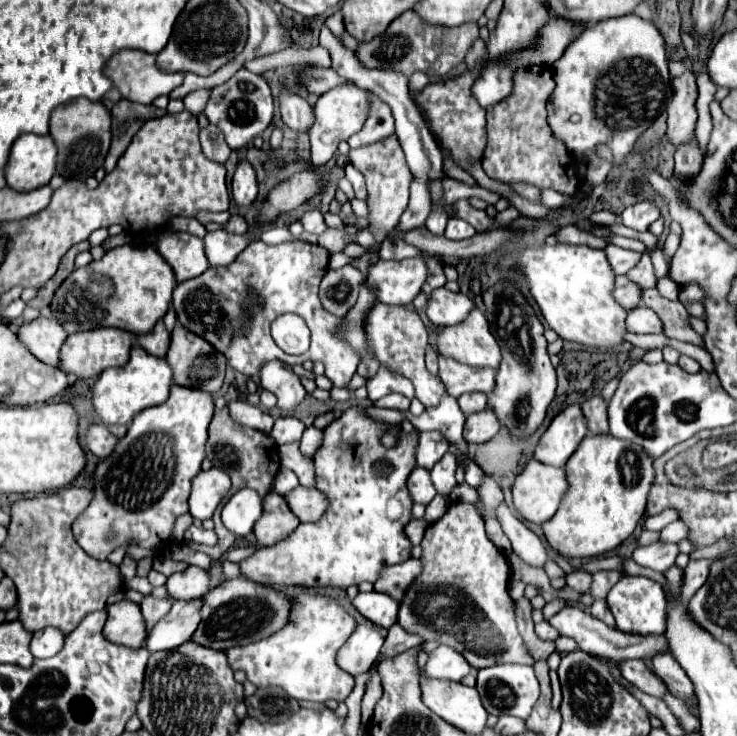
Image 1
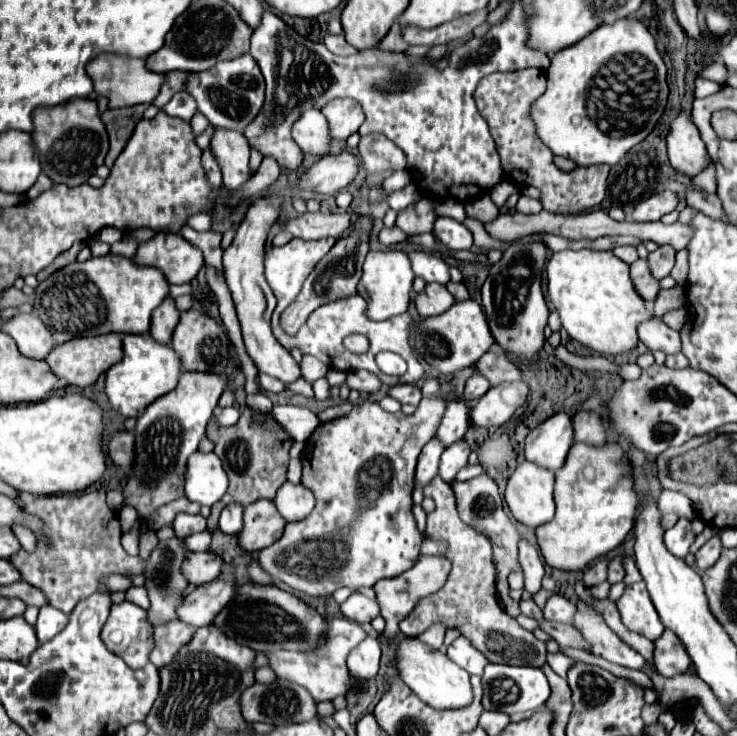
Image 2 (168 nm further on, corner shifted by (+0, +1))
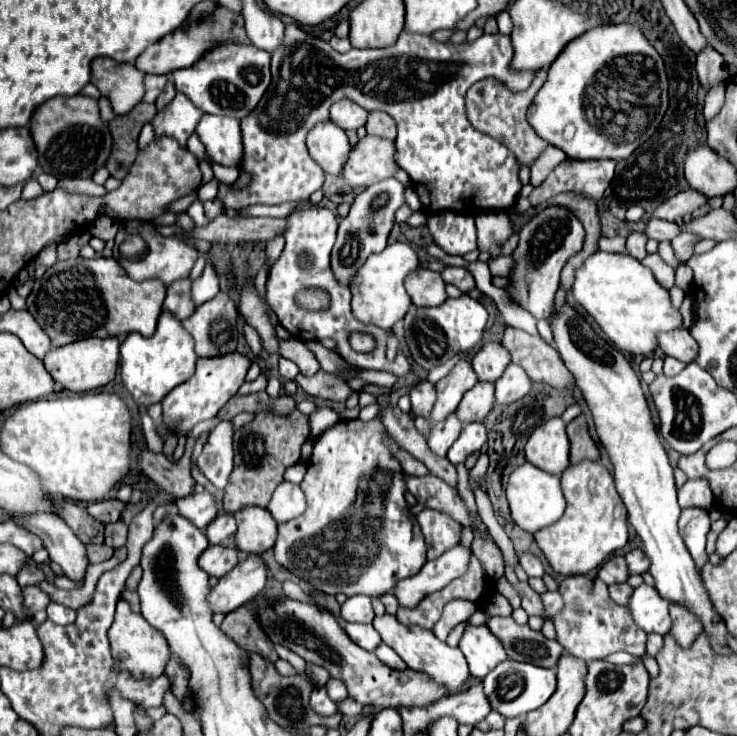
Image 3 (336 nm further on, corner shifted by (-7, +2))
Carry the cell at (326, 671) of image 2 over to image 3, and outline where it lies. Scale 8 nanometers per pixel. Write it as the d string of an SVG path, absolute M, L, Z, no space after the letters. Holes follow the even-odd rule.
M346 623L346 633L348 633L348 637L352 637L352 641L356 645L360 645L362 649L368 649L368 651L374 651L378 647L378 643L382 641L372 625Z

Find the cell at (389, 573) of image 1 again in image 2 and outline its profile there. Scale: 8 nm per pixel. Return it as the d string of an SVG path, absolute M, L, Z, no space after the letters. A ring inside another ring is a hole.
M419 556L419 560L415 562L415 566L409 568L407 572L403 572L401 576L381 580L381 582L377 582L373 586L375 592L377 592L377 602L379 602L379 608L381 608L381 616L387 622L387 626L385 626L385 638L393 638L399 632L399 622L415 608L415 604L421 598L437 592L445 584L449 572L451 572L449 558L445 558L445 556Z

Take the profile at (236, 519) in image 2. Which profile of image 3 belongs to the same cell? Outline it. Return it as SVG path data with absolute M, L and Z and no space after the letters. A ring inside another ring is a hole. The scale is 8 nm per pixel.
M222 513L222 515L218 515L218 517L208 525L206 537L208 537L208 541L210 541L212 545L224 543L224 541L228 541L228 539L234 537L236 529L238 529L236 519L234 519L232 515L228 515L228 513Z

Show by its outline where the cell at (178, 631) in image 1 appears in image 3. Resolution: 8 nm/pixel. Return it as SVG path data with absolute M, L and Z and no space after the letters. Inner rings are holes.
M246 555L238 565L218 579L210 589L208 605L212 613L230 613L260 595L266 585L266 565L258 555Z

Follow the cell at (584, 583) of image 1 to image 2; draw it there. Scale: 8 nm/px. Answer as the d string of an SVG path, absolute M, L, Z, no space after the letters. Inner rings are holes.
M605 560L595 562L595 564L593 564L591 568L587 568L585 574L583 574L583 584L585 584L587 588L597 586L597 584L601 584L601 582L605 582L605 580L607 580L607 562L605 562Z

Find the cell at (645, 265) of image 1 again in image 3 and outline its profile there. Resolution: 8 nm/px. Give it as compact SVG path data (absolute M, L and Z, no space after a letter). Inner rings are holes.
M680 233L672 239L672 249L676 253L676 259L680 263L686 263L690 257L692 257L692 251L694 251L694 243L700 241L696 235L690 235L690 233Z

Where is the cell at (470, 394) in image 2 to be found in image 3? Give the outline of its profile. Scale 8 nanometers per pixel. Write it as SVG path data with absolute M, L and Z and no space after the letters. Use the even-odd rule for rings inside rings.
M486 343L472 359L472 367L478 375L478 381L496 383L504 369L510 363L508 351L500 343Z

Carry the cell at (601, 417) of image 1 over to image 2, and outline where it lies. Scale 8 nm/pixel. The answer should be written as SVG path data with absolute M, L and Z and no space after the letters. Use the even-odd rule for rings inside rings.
M579 410L573 414L573 440L589 446L605 444L605 430L601 426L601 418L595 412Z

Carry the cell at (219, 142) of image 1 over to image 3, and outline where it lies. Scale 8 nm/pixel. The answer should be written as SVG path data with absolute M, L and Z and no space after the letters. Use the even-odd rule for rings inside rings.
M214 177L212 181L208 181L208 183L204 183L200 189L198 189L198 197L200 197L200 201L208 201L208 199L214 199L216 195L218 195L218 185L220 185L220 181Z

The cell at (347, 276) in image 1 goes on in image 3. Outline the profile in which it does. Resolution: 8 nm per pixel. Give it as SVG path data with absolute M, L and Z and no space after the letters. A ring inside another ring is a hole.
M384 179L378 185L370 185L366 187L352 203L350 213L340 221L338 227L338 239L336 245L332 249L332 257L330 257L330 265L332 265L332 273L336 273L336 281L350 285L352 277L356 277L360 265L364 265L364 261L368 259L370 253L380 253L386 247L386 239L388 233L394 225L394 213L396 209L404 205L404 191L402 191L402 183L398 183L396 179Z

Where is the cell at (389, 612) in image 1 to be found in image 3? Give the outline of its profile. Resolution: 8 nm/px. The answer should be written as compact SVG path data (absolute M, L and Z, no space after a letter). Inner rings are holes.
M352 595L342 605L342 619L354 623L372 623L374 609L372 599L368 595Z

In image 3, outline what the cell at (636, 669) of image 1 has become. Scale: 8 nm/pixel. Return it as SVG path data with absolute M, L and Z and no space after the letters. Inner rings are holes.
M572 575L560 583L558 591L564 597L564 609L556 617L552 617L552 623L556 627L558 643L570 655L580 657L584 661L592 661L604 659L618 651L626 651L636 657L642 657L646 653L646 633L636 627L628 607L616 605L610 599L608 587L600 579Z

